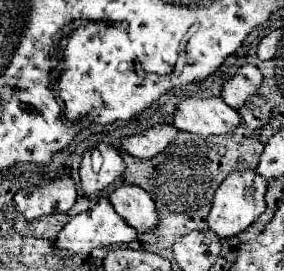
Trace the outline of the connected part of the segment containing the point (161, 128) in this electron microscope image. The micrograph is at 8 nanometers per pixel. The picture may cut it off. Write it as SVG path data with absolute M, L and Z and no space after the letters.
M157 124L141 134L131 134L121 138L121 150L135 158L153 158L159 154L167 144L171 144L177 136L177 128L171 124Z

